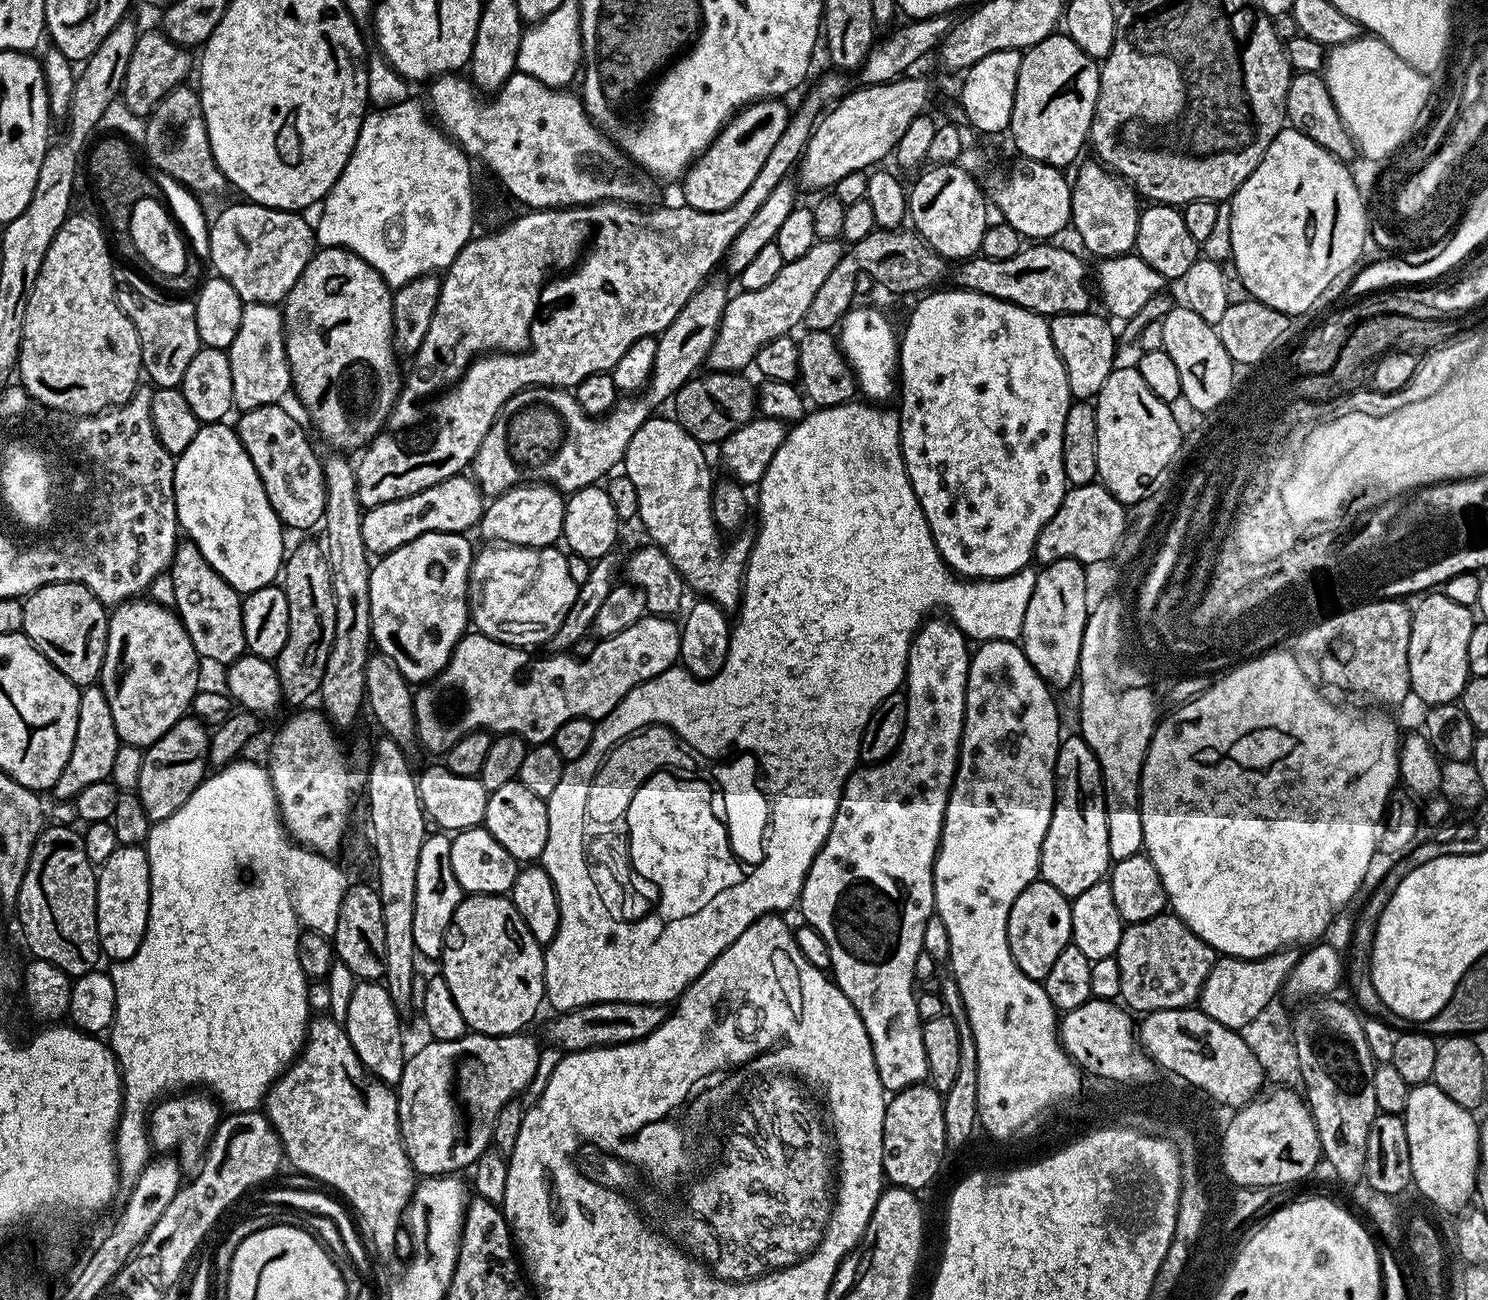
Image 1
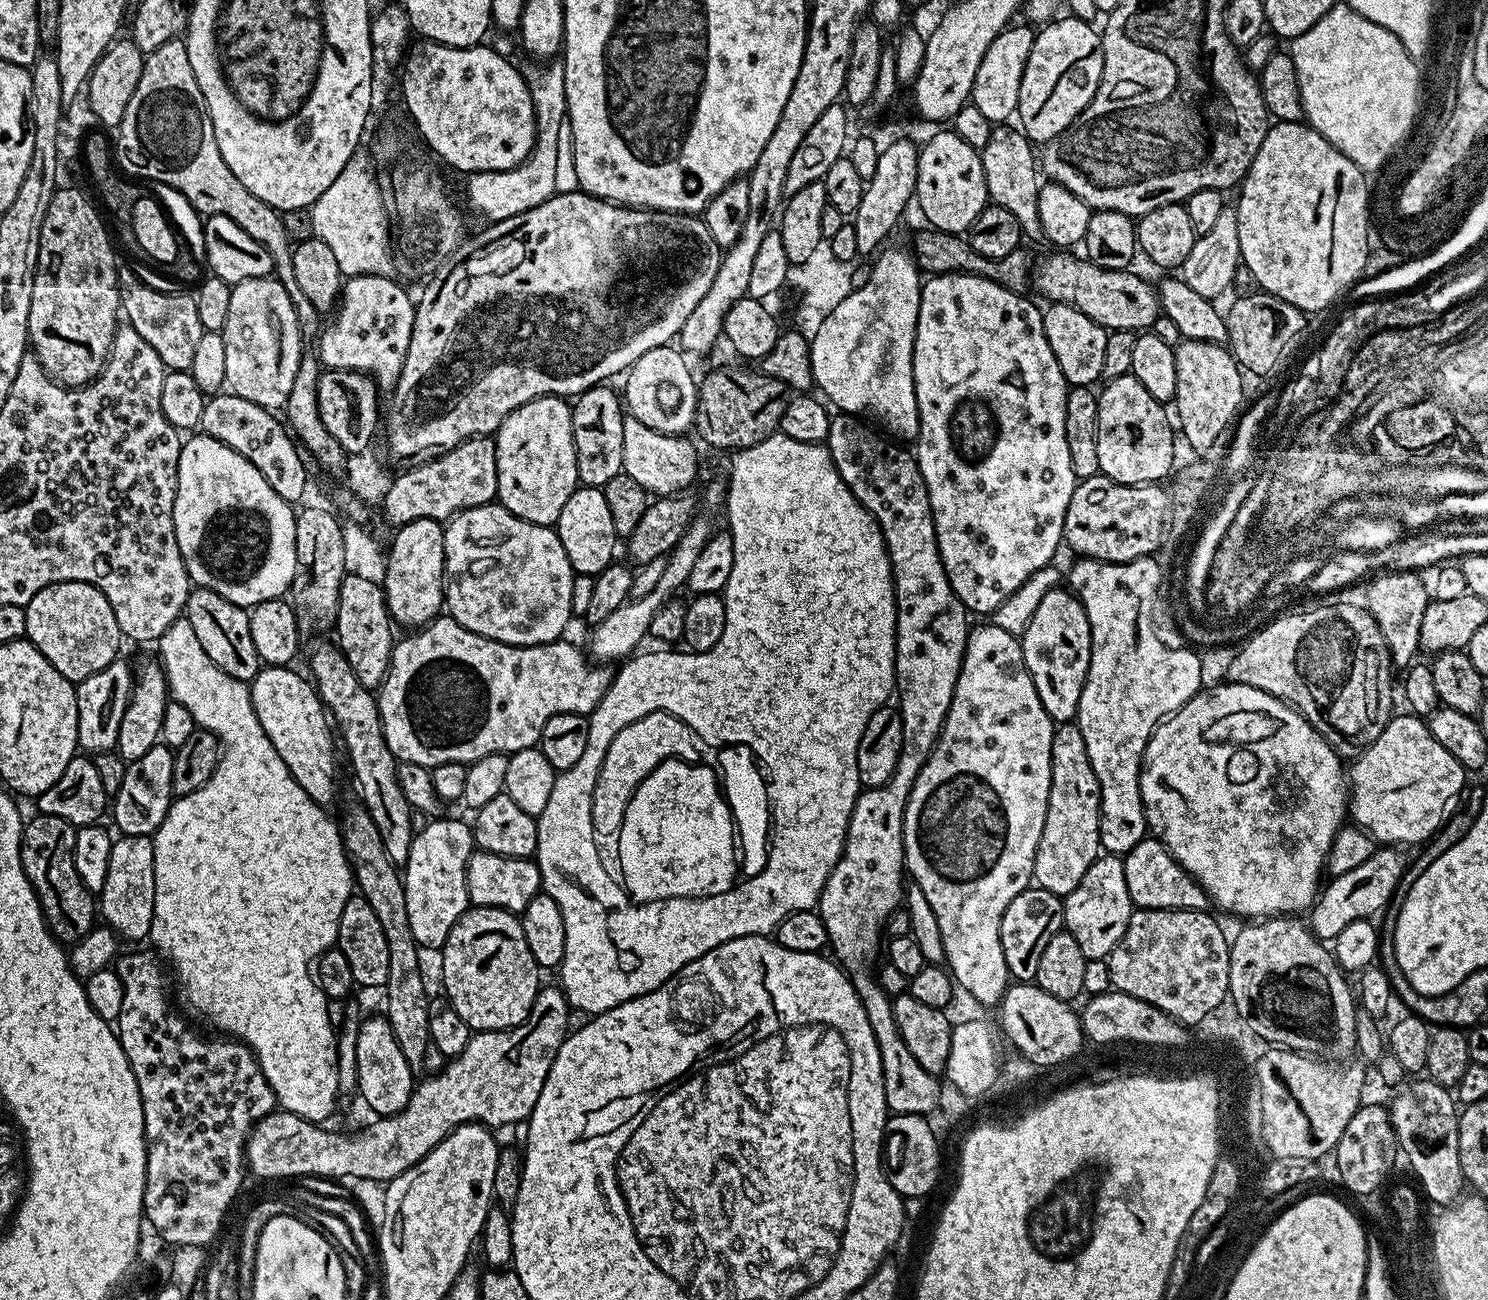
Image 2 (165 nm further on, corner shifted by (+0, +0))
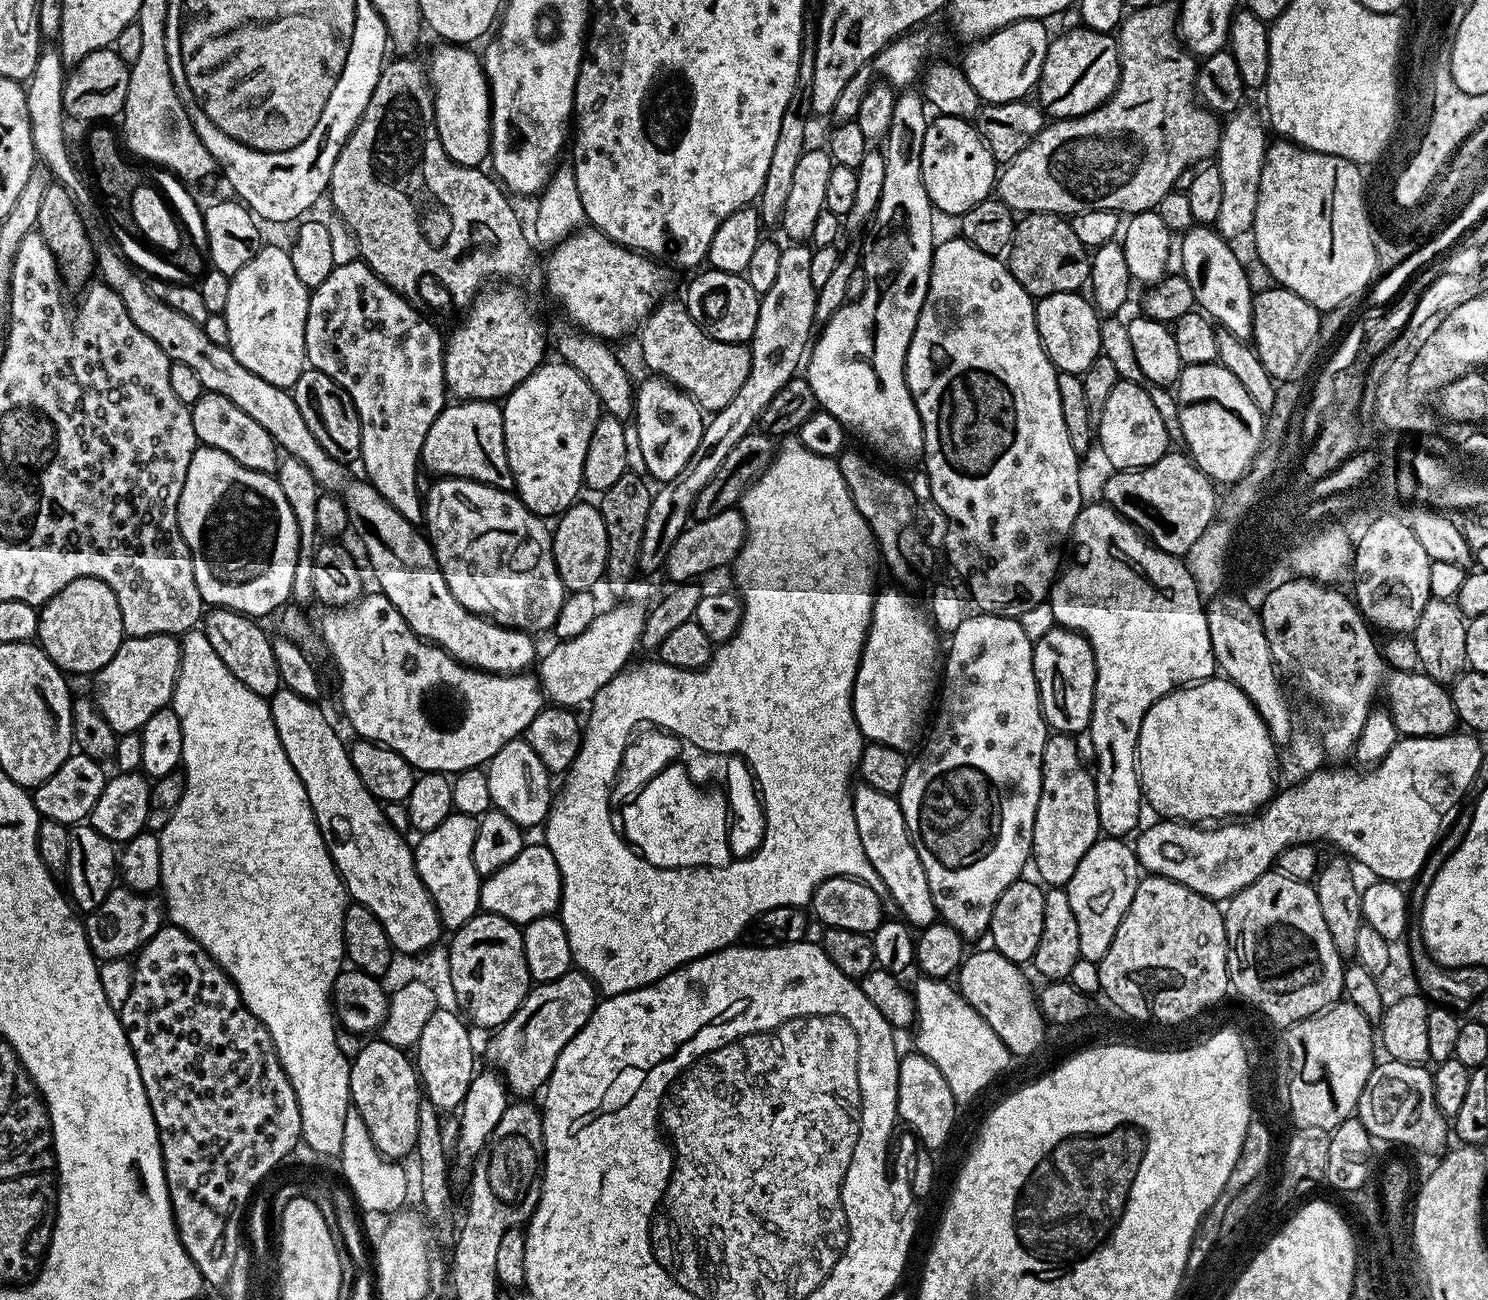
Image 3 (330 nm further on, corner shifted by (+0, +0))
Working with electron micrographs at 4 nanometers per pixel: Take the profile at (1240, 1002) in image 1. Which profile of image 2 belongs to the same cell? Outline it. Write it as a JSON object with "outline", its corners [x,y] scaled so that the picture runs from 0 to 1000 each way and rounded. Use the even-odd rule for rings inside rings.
{"outline":[[[927,651],[924,653],[924,655],[918,663],[912,666],[910,669],[907,669],[901,674],[896,674],[889,681],[888,685],[884,690],[884,695],[880,699],[880,713],[882,718],[886,723],[890,725],[897,724],[899,718],[902,718],[902,715],[905,715],[905,712],[907,712],[907,709],[913,709],[913,708],[919,708],[929,702],[930,698],[934,694],[934,688],[937,688],[937,682],[940,682],[940,675],[942,675],[945,667],[945,658],[943,658],[943,655],[939,654],[935,651]]]}

